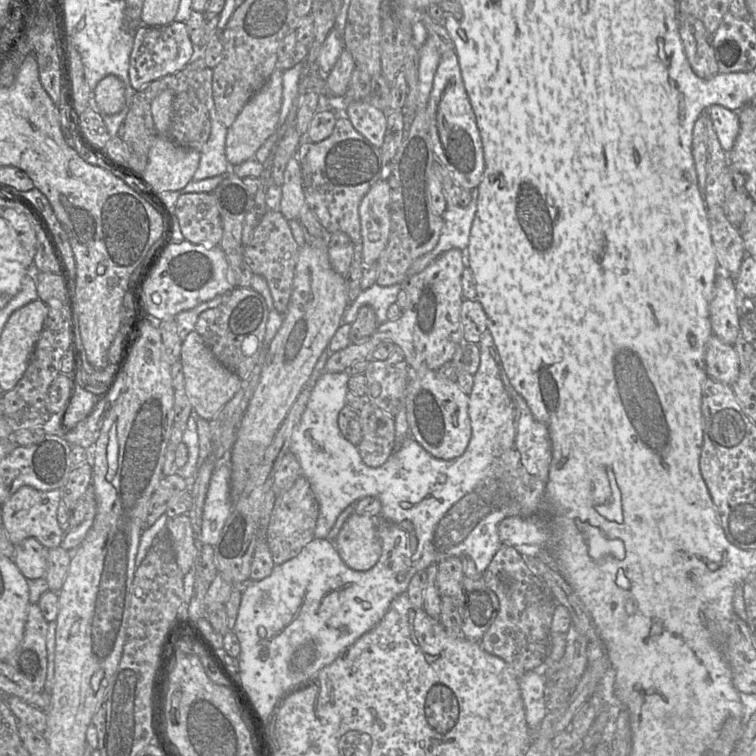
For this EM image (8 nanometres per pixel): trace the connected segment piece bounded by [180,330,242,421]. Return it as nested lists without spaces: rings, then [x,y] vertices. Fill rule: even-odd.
[[[191,331],[183,340],[180,361],[184,374],[186,395],[193,412],[210,421],[240,389],[241,381],[235,373],[222,365],[197,331]]]

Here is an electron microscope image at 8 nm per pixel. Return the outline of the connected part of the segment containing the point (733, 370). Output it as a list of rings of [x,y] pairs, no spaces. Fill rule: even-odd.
[[[712,334],[705,350],[705,371],[707,377],[733,385],[740,374],[739,357],[734,345],[724,343]]]

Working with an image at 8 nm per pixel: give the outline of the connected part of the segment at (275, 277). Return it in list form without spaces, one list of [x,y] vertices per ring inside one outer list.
[[[268,210],[255,227],[250,243],[244,246],[243,255],[254,275],[262,276],[268,286],[273,304],[280,314],[288,309],[299,249],[288,220],[280,211]]]

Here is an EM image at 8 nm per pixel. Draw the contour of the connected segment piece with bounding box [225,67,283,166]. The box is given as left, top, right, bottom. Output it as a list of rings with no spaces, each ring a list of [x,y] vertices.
[[[276,68],[264,86],[249,100],[228,128],[225,142],[226,158],[231,166],[254,158],[256,151],[275,131],[282,106],[283,71]]]

